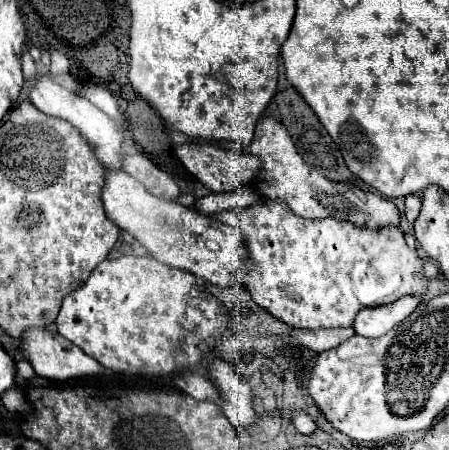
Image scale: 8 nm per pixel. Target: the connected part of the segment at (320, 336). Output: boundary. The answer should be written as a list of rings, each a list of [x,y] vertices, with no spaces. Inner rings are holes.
[[[318,328],[318,330],[292,330],[290,336],[294,342],[302,348],[308,348],[312,352],[324,352],[346,338],[354,336],[354,328]]]

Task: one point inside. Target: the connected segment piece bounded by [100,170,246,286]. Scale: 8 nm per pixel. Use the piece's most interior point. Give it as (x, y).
(175, 235)

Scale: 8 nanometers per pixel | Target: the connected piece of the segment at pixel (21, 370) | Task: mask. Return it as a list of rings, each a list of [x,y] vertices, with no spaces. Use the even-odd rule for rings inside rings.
[[[26,360],[16,362],[16,384],[20,386],[20,384],[26,384],[28,380],[32,380],[34,378],[34,372],[32,370],[34,368],[30,366],[30,362],[26,362]]]

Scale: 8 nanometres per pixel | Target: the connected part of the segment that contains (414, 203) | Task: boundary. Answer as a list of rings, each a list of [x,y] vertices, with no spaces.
[[[412,194],[410,198],[406,198],[406,210],[404,210],[404,214],[406,214],[406,220],[408,222],[414,222],[416,218],[418,218],[418,214],[420,214],[420,196],[418,194]]]

